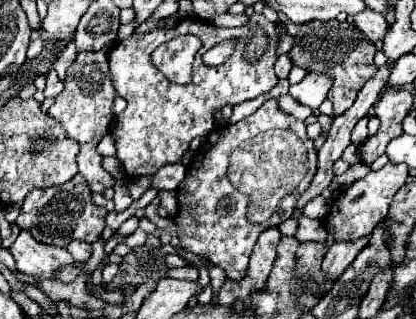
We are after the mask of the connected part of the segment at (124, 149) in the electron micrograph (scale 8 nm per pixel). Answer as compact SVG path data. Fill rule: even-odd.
M185 18L181 20L177 26L173 28L155 28L155 30L149 30L145 36L129 36L125 40L119 40L111 52L109 52L109 64L111 64L111 72L113 72L113 86L117 90L117 94L121 98L127 100L127 108L121 116L115 118L115 128L113 128L113 134L117 134L117 158L125 170L127 176L149 176L149 174L155 174L159 168L163 168L165 164L179 164L183 160L183 154L189 150L189 144L193 138L197 136L207 136L211 130L213 130L213 114L217 110L221 110L223 106L231 104L231 106L237 106L245 100L253 100L265 92L269 92L275 84L277 84L277 76L273 72L273 64L277 60L277 46L279 46L279 30L275 24L269 22L269 48L267 52L263 54L263 58L255 64L249 64L245 58L243 58L243 52L245 52L245 38L243 36L249 36L249 28L247 26L239 26L239 28L219 28L219 26L213 26L209 22L203 22L203 20L195 20L195 18ZM181 34L195 34L203 44L197 52L197 58L195 58L195 68L193 68L193 80L189 84L173 84L169 82L153 64L151 64L151 52L163 44L163 42L169 42L171 38L175 36L181 36ZM227 38L237 38L237 44L235 44L235 52L231 56L231 62L225 62L221 66L205 66L201 56L217 46L219 42L225 42Z

